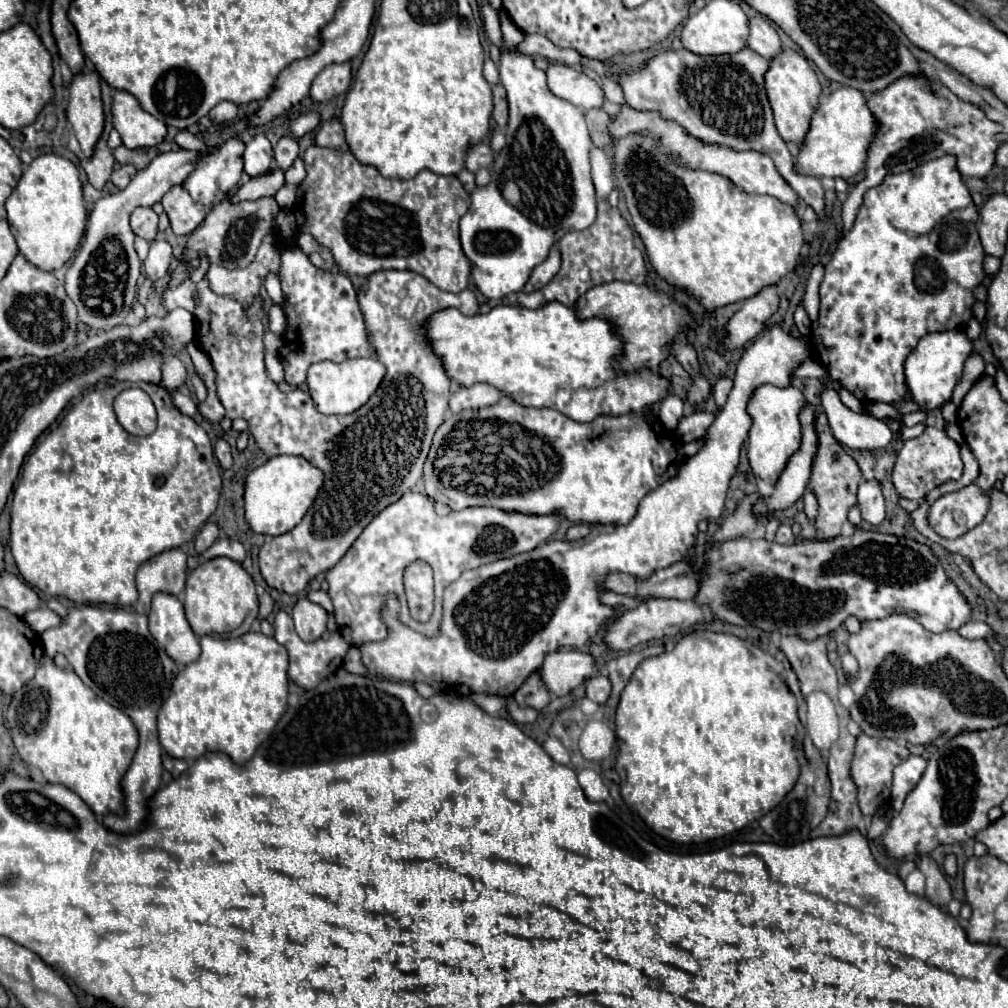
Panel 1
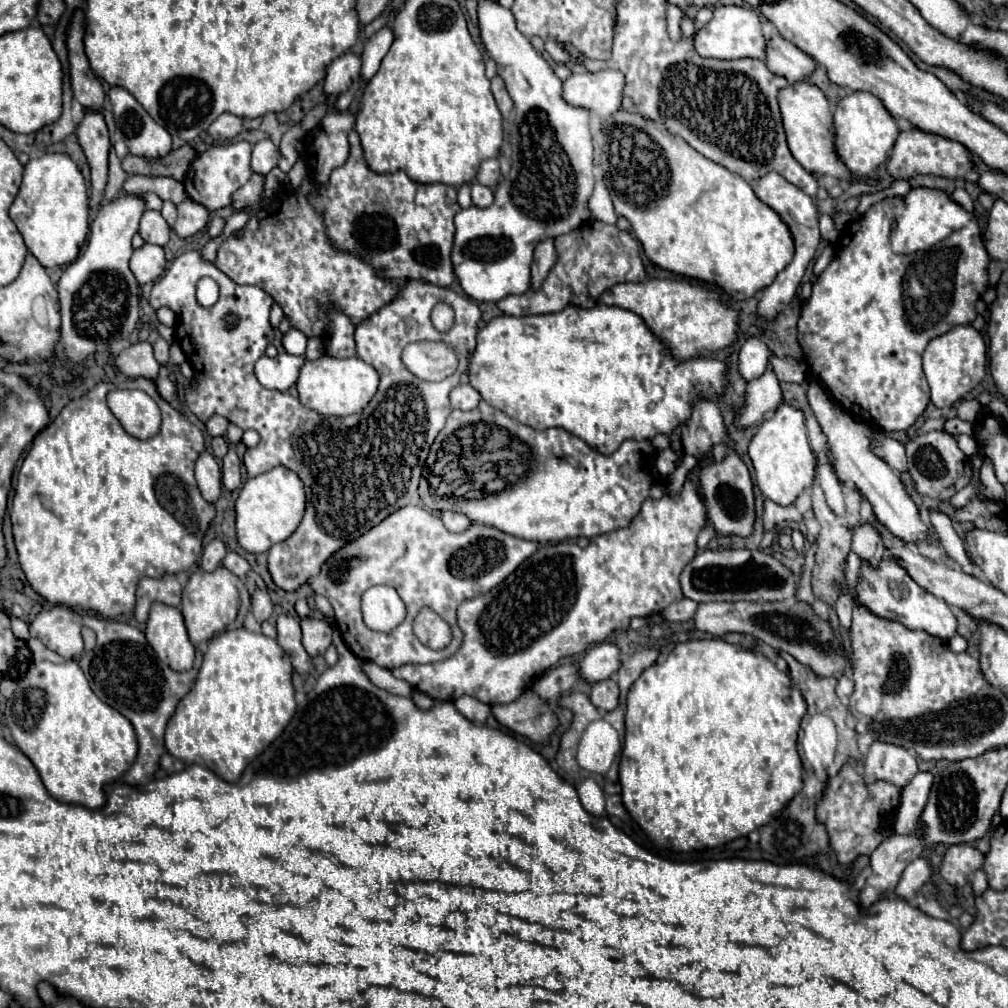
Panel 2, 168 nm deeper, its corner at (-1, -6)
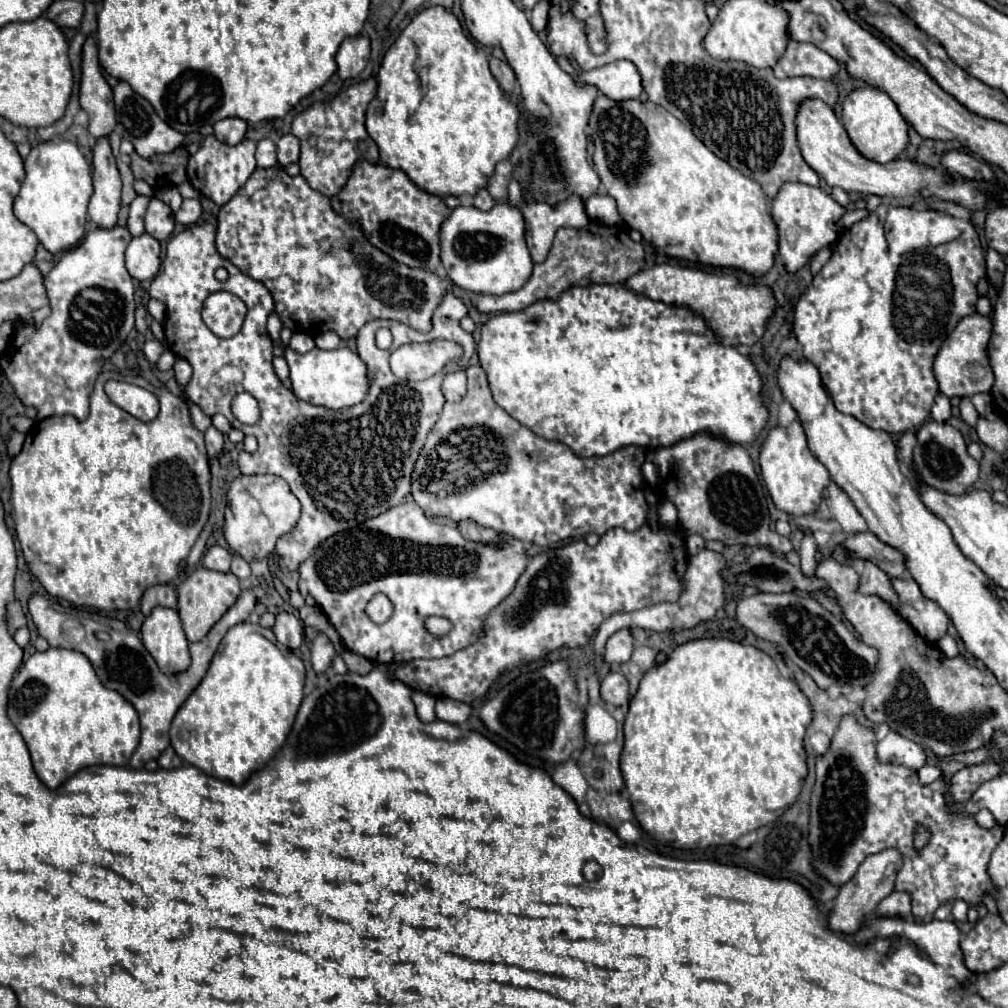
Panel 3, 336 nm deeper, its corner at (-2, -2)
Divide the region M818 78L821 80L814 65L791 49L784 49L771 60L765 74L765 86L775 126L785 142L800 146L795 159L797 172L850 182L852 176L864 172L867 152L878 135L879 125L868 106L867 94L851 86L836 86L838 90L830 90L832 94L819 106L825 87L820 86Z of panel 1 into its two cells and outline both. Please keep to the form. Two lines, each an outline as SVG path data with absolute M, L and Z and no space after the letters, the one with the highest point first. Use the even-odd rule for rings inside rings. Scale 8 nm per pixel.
M784 49L779 56L771 60L769 70L765 74L765 86L773 111L778 134L785 142L794 142L802 147L806 134L810 130L812 116L818 109L820 97L825 87L820 86L818 70L804 55L791 49Z
M836 86L830 90L830 96L818 106L814 112L810 124L810 130L806 134L806 138L802 147L799 149L797 159L795 159L795 170L800 174L808 174L811 176L818 176L826 179L825 176L830 178L840 178L839 181L850 182L852 176L856 176L858 172L862 174L866 167L867 152L869 146L872 145L873 139L878 135L879 125L876 121L874 113L870 111L867 103L867 94L862 93L856 88L851 86Z

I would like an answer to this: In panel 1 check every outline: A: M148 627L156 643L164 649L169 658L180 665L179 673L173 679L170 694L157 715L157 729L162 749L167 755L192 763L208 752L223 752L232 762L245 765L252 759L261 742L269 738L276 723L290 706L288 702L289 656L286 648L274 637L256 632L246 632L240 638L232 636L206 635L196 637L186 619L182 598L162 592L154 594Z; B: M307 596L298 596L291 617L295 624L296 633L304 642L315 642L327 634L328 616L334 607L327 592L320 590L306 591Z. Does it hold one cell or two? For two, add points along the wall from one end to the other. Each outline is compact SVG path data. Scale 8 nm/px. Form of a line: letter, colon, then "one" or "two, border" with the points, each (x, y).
A: two, border (199, 638), (199, 655), (193, 661), (180, 668)
B: two, border (305, 596), (317, 603), (328, 615)

